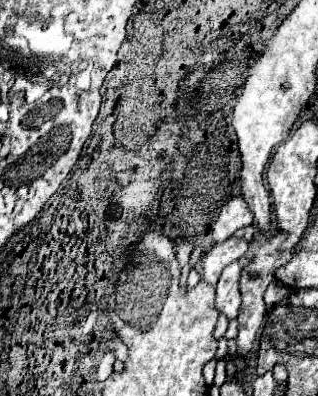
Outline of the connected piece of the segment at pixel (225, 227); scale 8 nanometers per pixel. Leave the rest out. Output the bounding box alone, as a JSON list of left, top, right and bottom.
[209,196,253,236]

